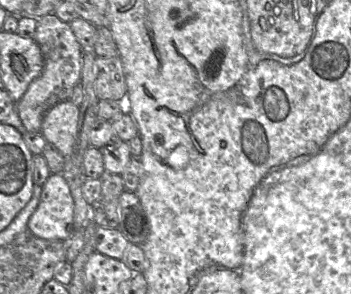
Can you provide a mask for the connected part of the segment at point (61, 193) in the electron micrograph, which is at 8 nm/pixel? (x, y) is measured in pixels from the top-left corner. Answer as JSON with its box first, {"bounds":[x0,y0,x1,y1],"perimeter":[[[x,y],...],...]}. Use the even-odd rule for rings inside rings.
{"bounds":[28,174,74,241],"perimeter":[[[53,174],[42,185],[40,200],[28,221],[28,230],[46,240],[64,241],[74,231],[74,200],[62,174]]]}

